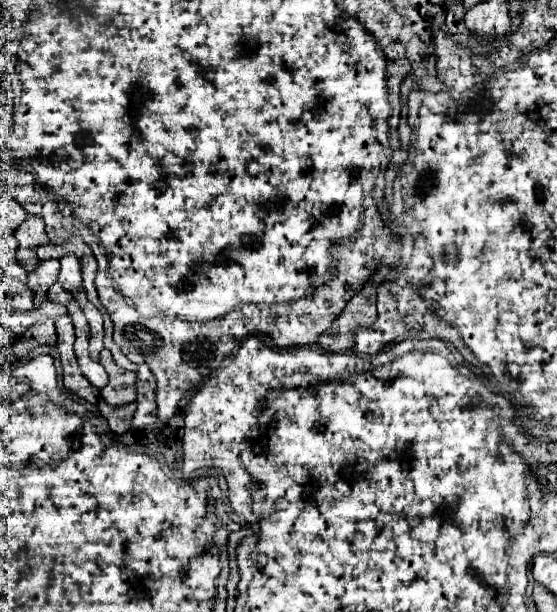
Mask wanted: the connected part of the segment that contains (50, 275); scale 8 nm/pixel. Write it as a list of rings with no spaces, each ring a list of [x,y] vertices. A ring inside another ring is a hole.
[[[39,260],[35,270],[29,272],[27,286],[35,292],[35,306],[39,306],[45,300],[47,290],[53,284],[53,280],[57,280],[57,276],[59,276],[59,260]]]

